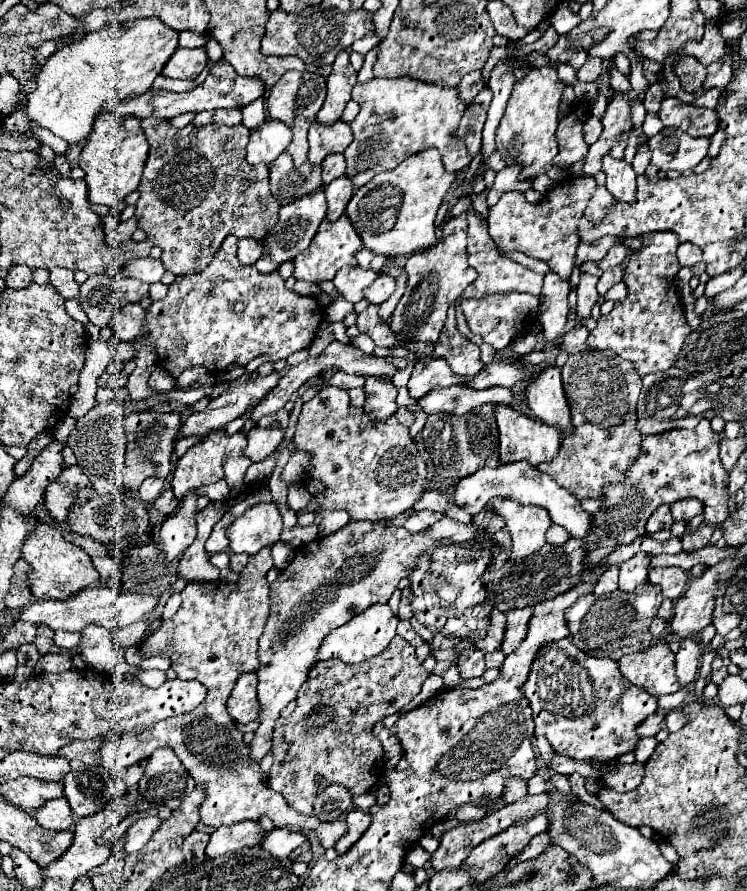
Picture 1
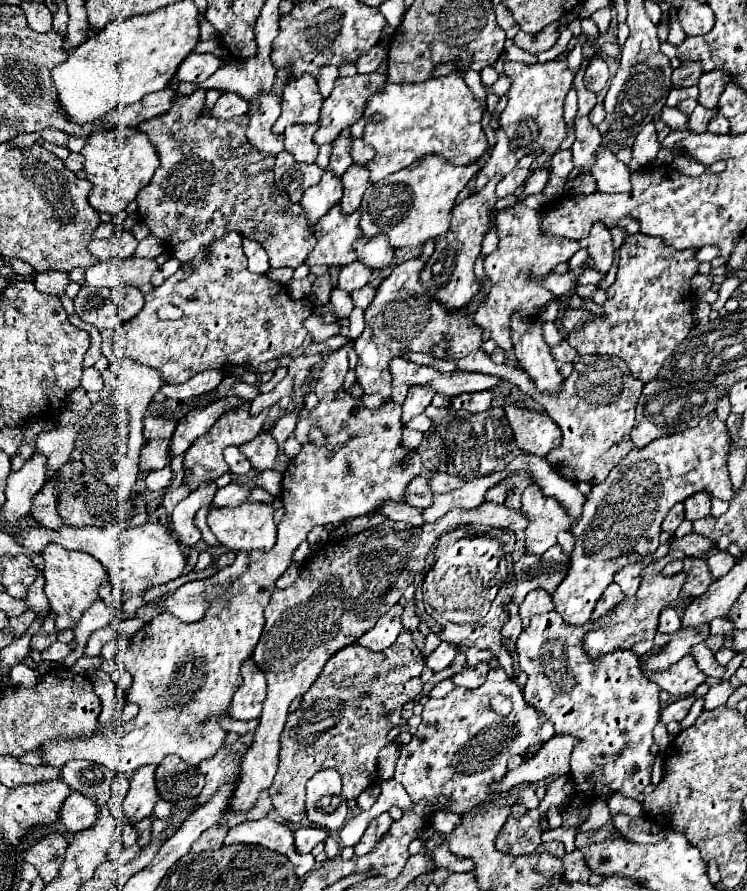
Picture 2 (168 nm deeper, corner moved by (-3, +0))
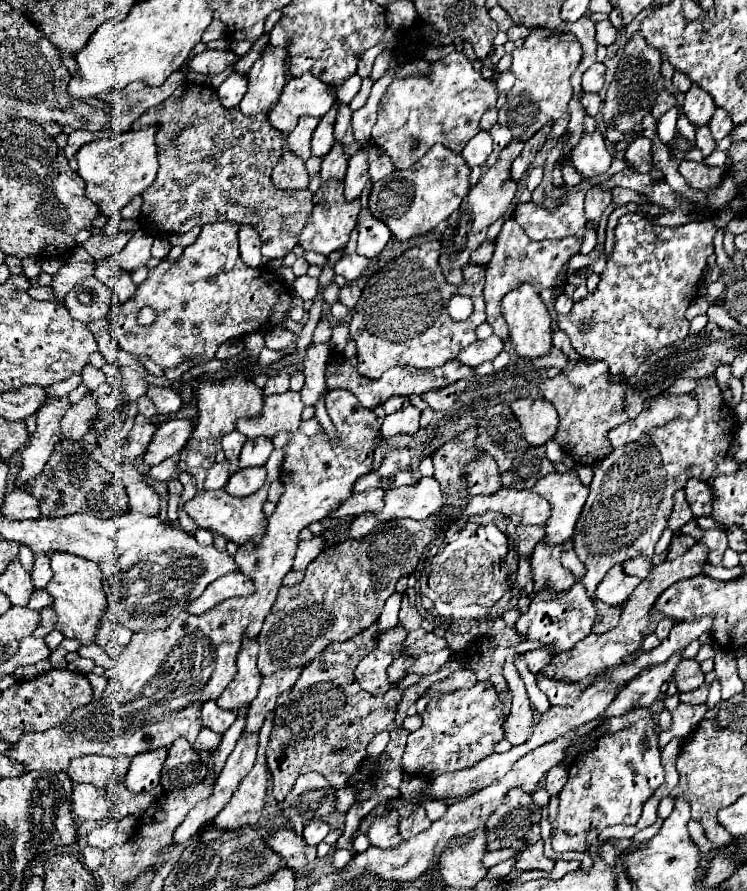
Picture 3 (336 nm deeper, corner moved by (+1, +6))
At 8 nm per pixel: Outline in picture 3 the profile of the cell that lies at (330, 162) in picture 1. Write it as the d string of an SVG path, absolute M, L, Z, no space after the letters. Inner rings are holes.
M336 103L338 105L338 117L334 123L334 137L336 141L344 143L344 149L348 151L348 155L354 155L354 151L360 147L358 143L352 143L352 125L350 125L350 117L352 117L352 109L344 103Z

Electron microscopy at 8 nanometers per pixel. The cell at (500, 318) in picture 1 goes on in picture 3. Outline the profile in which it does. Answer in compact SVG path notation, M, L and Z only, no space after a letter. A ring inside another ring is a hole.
M512 217L504 223L494 243L492 261L486 265L486 287L484 287L486 315L488 315L486 321L492 325L496 337L500 337L502 341L508 339L508 325L500 313L502 297L510 289L516 289L516 285L520 283L532 283L536 289L556 287L558 273L564 271L564 265L570 261L570 257L574 257L580 251L580 247L582 247L582 239L578 239L576 235L566 239L554 239L554 241L532 241Z

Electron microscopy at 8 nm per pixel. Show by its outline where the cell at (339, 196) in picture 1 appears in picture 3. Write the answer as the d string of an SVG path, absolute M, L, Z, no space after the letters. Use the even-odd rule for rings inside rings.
M362 147L348 161L348 171L346 171L346 177L344 177L344 185L346 185L344 197L348 201L360 197L368 179L370 179L368 177L368 153L366 153L366 147Z

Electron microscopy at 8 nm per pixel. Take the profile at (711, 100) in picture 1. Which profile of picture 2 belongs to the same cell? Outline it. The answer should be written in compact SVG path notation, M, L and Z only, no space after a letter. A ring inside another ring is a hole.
M700 103L696 105L696 109L694 109L694 113L690 115L690 121L688 121L688 127L692 129L692 131L706 131L706 125L708 125L708 121L710 121L710 117L712 115L716 115L718 111L716 109L706 109L706 107L702 107Z

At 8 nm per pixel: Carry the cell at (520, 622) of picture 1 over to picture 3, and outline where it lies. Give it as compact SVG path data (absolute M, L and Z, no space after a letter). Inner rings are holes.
M540 541L532 553L532 565L536 575L536 591L542 587L552 587L558 591L566 591L576 583L574 575L560 563L560 555L564 551L564 545L548 545L546 541Z

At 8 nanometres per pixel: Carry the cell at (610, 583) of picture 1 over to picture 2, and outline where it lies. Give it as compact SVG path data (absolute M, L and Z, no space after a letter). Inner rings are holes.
M612 583L612 585L610 585L610 587L608 587L604 593L602 593L600 601L596 603L594 613L592 613L592 619L602 617L604 613L608 613L608 609L612 609L614 605L618 605L622 599L624 599L624 593L622 593L620 585L618 585L618 583Z

